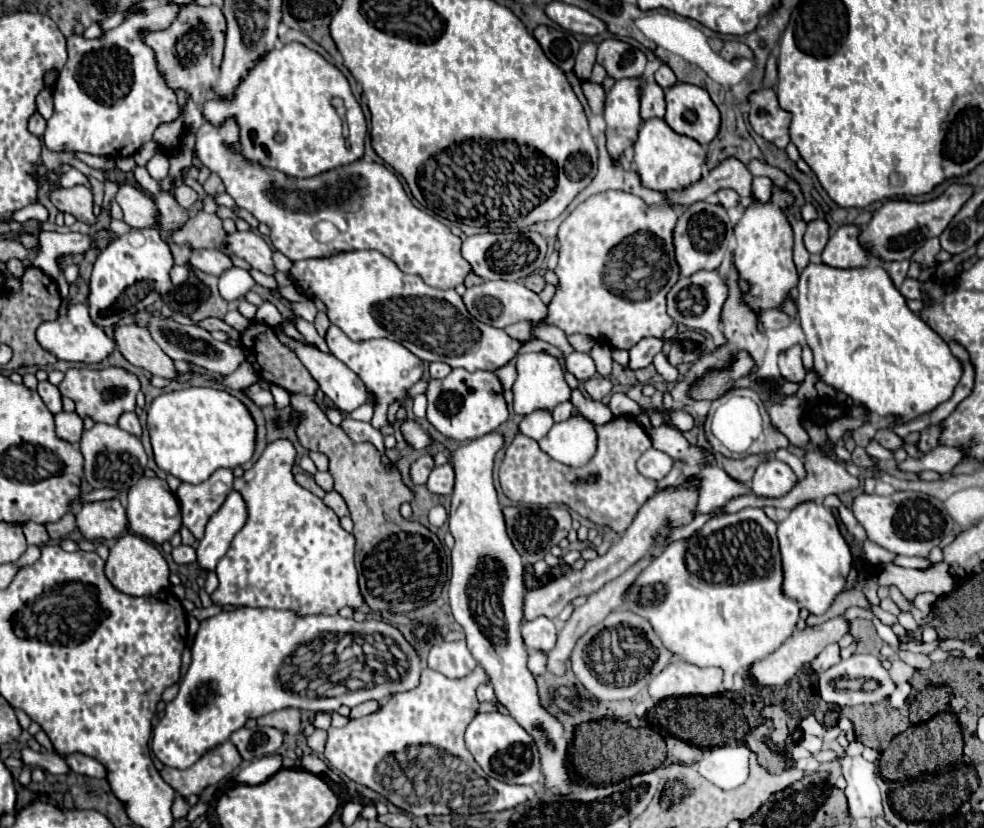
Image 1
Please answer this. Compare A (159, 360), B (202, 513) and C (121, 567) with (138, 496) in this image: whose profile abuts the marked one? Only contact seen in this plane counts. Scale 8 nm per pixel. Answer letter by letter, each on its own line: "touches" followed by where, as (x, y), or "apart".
A: apart
B: touches (179, 507)
C: touches (142, 537)

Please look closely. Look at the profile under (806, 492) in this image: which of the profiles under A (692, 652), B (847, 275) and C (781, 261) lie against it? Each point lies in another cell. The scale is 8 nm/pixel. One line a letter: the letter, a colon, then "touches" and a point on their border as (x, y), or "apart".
A: touches (743, 508)
B: apart
C: apart

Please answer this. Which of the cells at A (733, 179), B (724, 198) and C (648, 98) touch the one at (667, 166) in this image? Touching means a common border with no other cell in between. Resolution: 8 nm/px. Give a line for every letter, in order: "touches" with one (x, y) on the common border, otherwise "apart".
A: touches (684, 187)
B: apart
C: touches (652, 118)

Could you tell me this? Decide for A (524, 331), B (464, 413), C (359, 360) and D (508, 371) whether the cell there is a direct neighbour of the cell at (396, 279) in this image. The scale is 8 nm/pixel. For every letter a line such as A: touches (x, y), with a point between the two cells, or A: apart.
A: touches (513, 337)
B: touches (473, 371)
C: touches (379, 338)
D: touches (504, 363)

